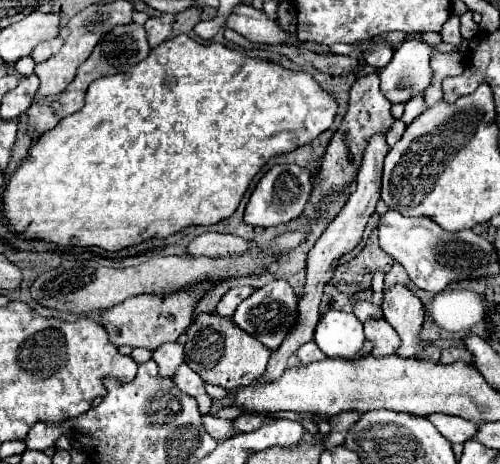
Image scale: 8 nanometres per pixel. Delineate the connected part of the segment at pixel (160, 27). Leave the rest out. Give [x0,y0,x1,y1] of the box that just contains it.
[145,16,173,48]

